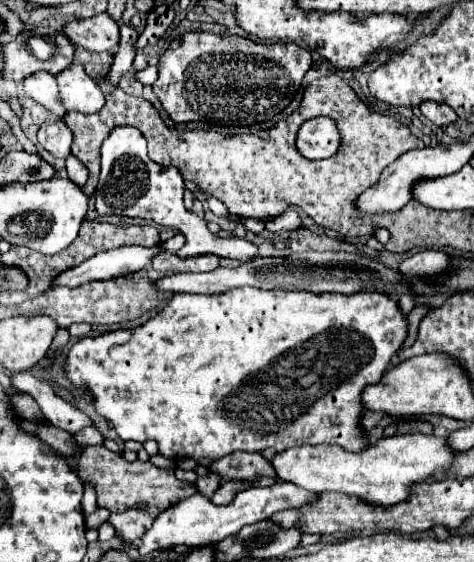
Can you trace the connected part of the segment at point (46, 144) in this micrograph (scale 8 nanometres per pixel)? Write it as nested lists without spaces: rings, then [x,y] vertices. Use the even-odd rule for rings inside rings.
[[[47,120],[41,128],[39,128],[39,144],[51,152],[55,158],[65,158],[71,152],[71,140],[73,134],[71,130],[65,126],[63,120]]]

